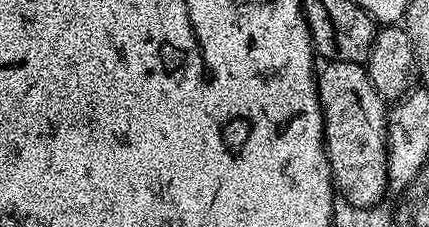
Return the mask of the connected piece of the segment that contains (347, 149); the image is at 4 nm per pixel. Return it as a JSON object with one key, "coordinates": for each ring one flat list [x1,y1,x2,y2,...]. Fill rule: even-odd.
{"coordinates":[[332,60,323,63,316,79,318,101,322,107,322,139,326,142,326,157,337,195,346,198,352,206,360,208,370,208,383,203,382,194,388,190,386,178,387,101,376,90,376,86,372,86,372,78,368,78,365,67,356,62]]}

